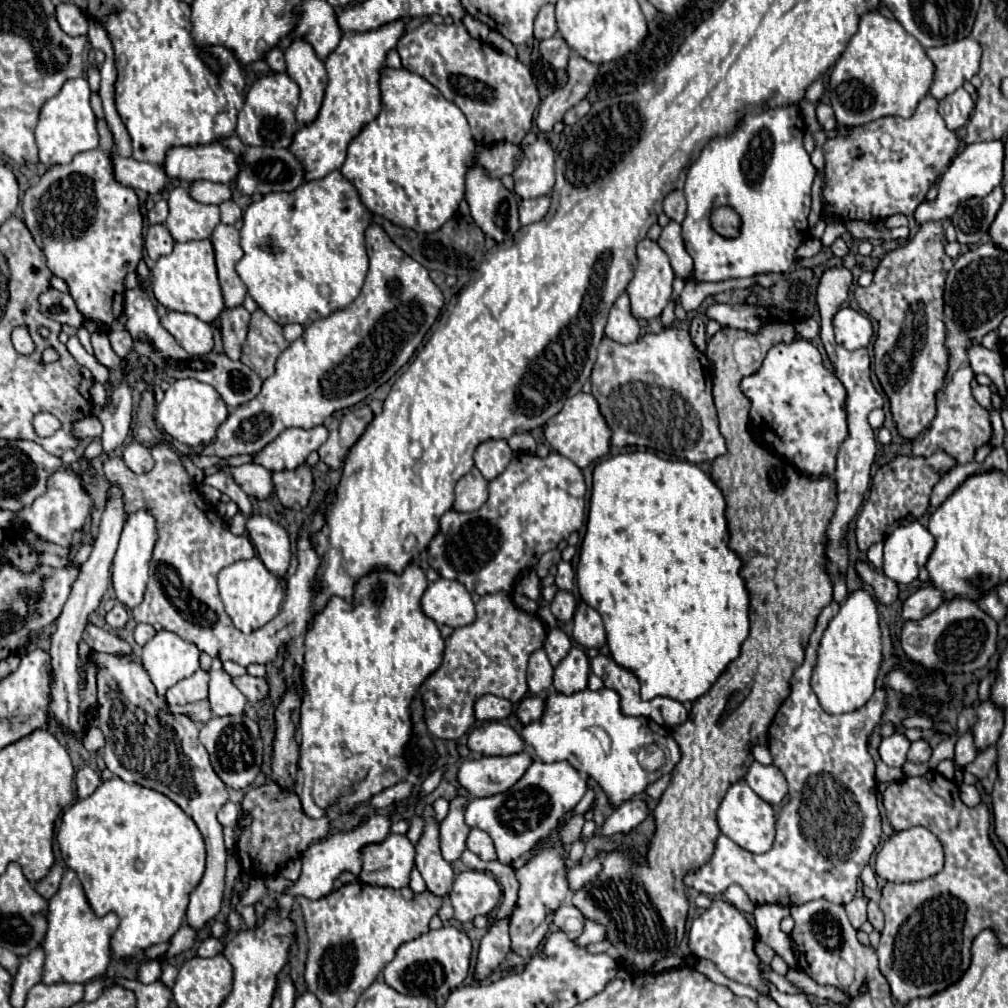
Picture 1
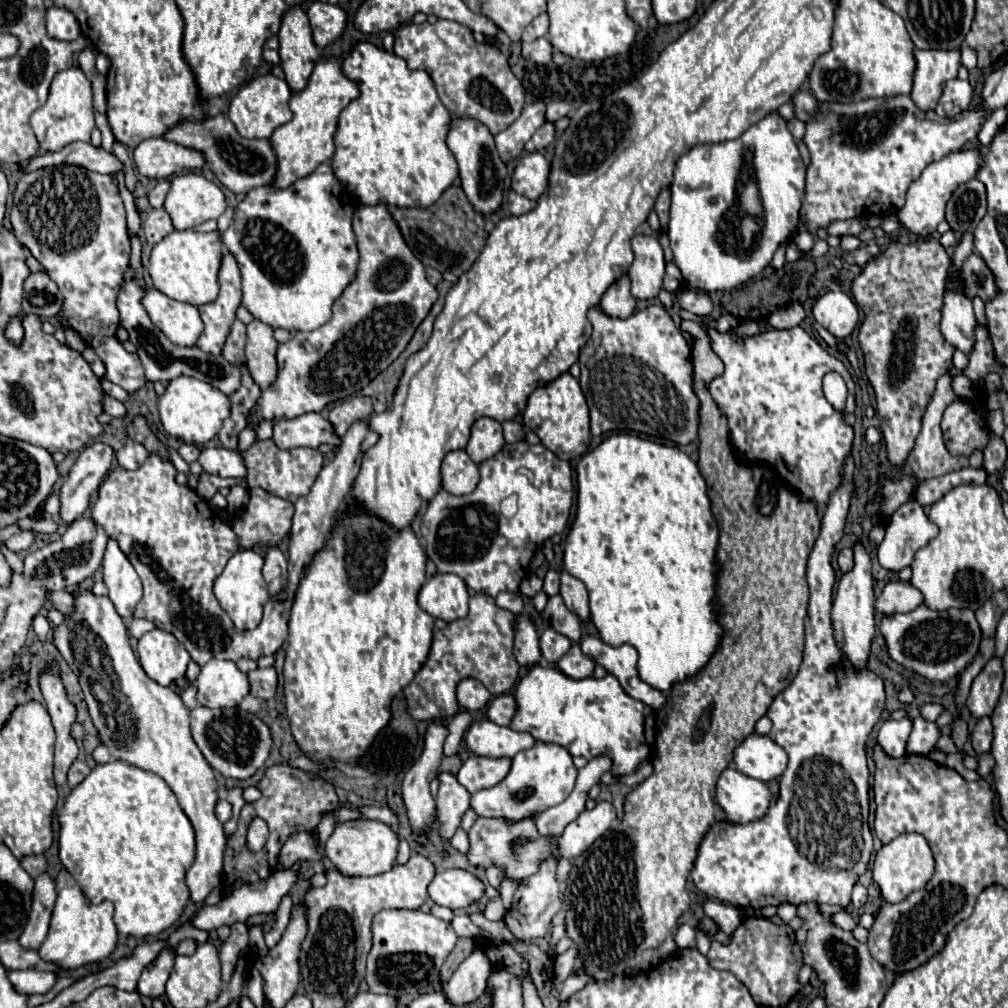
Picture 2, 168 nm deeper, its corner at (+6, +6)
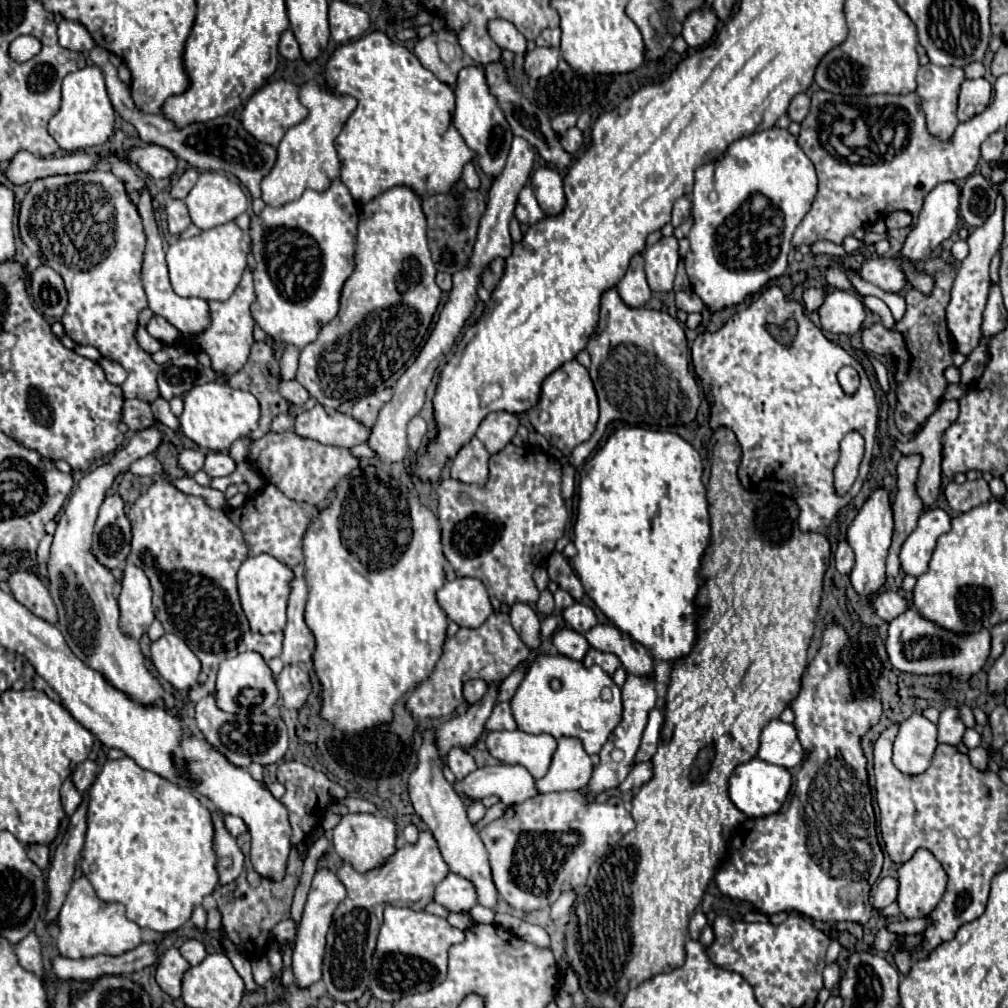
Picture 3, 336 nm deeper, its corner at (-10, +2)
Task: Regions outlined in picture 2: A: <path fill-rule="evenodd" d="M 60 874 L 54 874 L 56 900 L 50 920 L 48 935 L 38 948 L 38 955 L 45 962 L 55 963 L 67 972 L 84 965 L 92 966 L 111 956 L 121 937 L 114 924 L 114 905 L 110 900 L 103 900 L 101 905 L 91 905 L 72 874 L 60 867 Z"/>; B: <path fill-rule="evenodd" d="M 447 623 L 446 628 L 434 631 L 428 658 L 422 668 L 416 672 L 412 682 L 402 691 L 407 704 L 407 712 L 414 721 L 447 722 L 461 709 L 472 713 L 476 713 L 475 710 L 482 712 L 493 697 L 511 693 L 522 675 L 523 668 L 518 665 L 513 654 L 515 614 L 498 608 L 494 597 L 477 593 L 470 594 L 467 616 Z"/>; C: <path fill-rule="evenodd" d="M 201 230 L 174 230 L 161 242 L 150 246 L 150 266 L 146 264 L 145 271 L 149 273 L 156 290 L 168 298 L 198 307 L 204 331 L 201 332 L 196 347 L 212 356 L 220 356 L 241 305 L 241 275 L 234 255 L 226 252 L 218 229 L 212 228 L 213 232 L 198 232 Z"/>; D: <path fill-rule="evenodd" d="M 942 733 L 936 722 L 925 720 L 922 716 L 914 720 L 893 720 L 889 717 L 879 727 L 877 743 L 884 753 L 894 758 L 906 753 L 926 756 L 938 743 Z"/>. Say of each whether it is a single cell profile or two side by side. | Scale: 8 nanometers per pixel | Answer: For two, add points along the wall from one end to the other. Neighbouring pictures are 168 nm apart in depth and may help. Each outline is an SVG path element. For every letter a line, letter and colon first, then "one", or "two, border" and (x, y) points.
A: one
B: two, border (492, 697), (475, 677), (464, 677), (455, 688), (455, 697), (460, 709)
C: two, border (226, 252), (221, 258), (217, 274), (218, 293), (216, 297), (198, 307)
D: two, border (913, 720), (906, 743), (907, 752)

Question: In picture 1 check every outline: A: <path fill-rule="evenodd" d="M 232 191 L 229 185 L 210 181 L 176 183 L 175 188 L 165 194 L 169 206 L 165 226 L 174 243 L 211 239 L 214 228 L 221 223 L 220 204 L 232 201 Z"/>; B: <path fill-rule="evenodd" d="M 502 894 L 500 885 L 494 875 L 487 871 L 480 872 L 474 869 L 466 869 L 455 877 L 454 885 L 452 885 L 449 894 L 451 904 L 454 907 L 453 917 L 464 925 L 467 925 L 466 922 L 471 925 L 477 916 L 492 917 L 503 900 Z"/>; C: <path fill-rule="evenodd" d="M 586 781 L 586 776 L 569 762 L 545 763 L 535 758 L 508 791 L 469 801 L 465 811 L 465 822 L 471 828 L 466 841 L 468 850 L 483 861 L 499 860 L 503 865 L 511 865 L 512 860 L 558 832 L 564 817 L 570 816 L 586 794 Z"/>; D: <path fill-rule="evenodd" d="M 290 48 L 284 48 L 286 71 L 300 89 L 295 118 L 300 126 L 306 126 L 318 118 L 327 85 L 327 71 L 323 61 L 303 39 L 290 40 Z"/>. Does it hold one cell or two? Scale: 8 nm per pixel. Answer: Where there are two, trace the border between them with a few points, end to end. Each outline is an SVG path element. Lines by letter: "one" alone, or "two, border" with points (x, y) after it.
A: two, border (186, 184), (191, 197), (201, 203), (212, 203), (219, 206)
B: one
C: two, border (471, 829), (478, 827), (487, 833), (493, 844), (497, 859)
D: one

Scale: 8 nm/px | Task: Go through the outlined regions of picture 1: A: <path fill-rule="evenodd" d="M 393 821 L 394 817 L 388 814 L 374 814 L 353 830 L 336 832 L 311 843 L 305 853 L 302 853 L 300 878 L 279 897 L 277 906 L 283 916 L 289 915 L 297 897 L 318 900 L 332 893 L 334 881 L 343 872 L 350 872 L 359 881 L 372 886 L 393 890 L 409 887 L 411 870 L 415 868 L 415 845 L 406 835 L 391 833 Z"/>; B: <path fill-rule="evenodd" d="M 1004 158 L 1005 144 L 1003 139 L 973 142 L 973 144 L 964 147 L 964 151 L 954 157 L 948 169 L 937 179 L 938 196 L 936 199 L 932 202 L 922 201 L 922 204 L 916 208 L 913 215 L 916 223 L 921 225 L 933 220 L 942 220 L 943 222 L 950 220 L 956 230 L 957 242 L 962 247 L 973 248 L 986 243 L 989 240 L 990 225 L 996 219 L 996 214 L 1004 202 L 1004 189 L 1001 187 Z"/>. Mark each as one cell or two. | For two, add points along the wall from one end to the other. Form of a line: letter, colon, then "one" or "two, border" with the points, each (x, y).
A: two, border (390, 832), (382, 841), (371, 843), (361, 851), (361, 869), (358, 879)
B: two, border (1000, 186), (997, 185), (986, 195), (969, 197), (953, 212), (950, 219)

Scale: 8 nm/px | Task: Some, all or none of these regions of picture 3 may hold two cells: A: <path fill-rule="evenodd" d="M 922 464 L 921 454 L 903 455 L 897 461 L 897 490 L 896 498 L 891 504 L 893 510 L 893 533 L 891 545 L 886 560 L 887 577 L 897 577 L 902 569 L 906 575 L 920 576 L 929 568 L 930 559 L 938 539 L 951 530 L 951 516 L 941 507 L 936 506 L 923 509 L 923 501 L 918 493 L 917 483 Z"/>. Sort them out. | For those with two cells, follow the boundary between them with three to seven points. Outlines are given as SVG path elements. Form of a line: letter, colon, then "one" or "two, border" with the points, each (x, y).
A: two, border (923, 511), (916, 518), (915, 526), (901, 544), (898, 554), (901, 568)

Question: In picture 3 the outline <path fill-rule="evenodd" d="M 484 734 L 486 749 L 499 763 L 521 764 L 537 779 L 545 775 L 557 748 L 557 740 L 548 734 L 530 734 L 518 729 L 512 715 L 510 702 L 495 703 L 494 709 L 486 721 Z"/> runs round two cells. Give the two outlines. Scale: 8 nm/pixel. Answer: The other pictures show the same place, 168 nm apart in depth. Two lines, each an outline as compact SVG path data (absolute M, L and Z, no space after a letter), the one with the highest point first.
M510 702L495 703L494 709L485 726L486 731L499 731L499 730L517 730L518 725L512 715L512 708Z
M519 729L486 731L484 739L486 749L499 763L521 764L535 779L545 775L557 748L554 737Z

